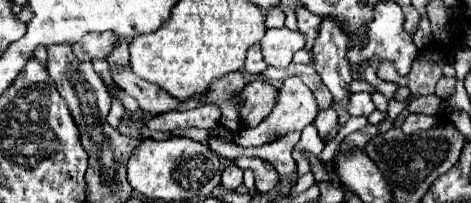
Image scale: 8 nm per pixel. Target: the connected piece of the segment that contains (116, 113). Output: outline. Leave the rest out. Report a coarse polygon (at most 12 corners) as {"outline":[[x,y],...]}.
{"outline":[[114,98],[108,112],[108,124],[118,128],[126,120],[122,100]]}

